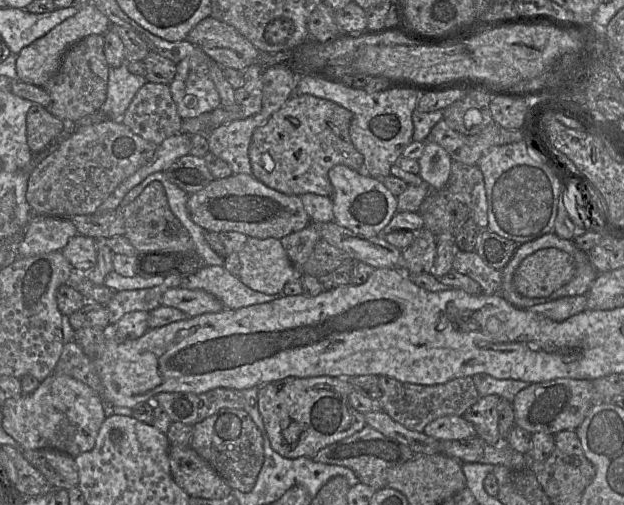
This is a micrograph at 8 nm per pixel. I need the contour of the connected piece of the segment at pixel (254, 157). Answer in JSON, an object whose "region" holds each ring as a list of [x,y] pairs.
{"region":[[[310,94],[293,95],[264,125],[255,129],[249,146],[252,175],[268,187],[287,195],[314,193],[331,197],[334,188],[329,171],[335,165],[343,165],[340,159],[355,159],[364,166],[364,157],[350,138],[351,120],[352,112],[333,101]]]}

